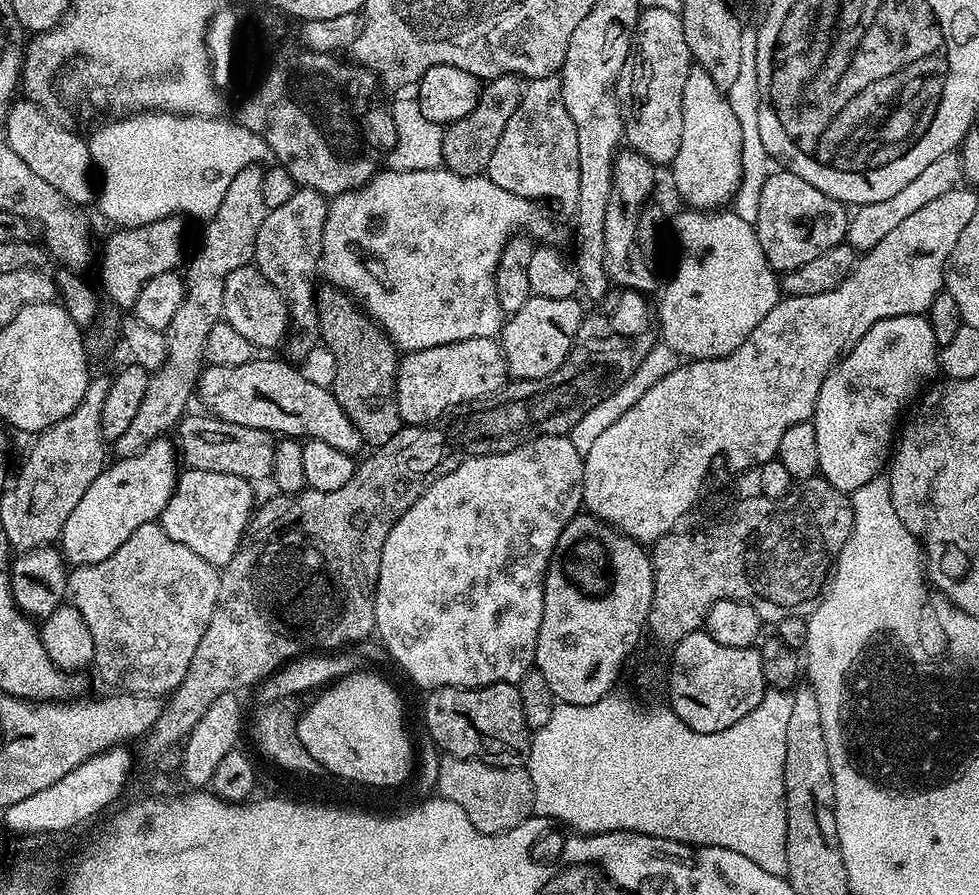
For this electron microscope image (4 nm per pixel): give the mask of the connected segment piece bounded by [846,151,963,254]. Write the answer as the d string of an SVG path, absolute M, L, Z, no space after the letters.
M954 151L942 154L942 158L930 162L930 166L926 166L926 170L922 170L922 174L918 174L918 178L914 178L914 182L902 186L902 190L898 190L898 194L886 198L886 202L859 205L851 213L846 243L857 253L869 252L874 246L878 246L878 242L882 242L882 238L886 238L886 234L892 233L905 218L910 218L910 214L915 214L917 210L922 210L922 206L927 206L929 202L942 198L942 194L950 194L950 190L954 190L961 183L962 174L961 153Z

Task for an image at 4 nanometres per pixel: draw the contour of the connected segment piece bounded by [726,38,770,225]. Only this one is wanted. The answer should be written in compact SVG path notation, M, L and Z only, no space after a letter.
M746 38L742 42L742 63L734 86L727 92L730 110L734 110L734 118L738 118L738 127L742 130L742 174L740 188L730 201L730 211L743 221L755 225L758 218L758 198L762 194L762 186L766 186L766 178L770 171L770 157L766 146L762 146L762 137L758 135L758 70L756 69L756 42Z

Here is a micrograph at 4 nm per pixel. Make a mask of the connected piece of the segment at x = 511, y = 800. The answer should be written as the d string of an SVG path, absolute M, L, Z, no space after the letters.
M441 755L436 768L439 795L466 810L466 818L474 822L480 832L496 836L499 832L514 830L523 820L533 815L534 786L527 767L499 768L485 760L464 760L461 756Z

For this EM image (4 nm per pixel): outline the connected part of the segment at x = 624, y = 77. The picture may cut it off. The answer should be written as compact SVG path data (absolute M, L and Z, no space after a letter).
M644 8L636 20L634 47L632 51L628 53L628 57L622 66L620 77L616 83L616 105L620 107L620 121L624 123L623 139L626 141L627 147L631 149L631 151L645 156L645 158L654 166L661 166L660 164L664 164L664 166L671 165L672 160L678 154L678 146L682 146L682 90L686 86L686 78L688 77L688 73L692 71L693 67L694 61L692 55L690 54L690 46L686 46L686 34L682 30L682 21L680 20L679 11L672 11L670 9Z

